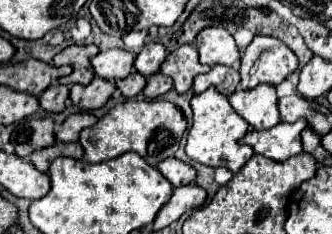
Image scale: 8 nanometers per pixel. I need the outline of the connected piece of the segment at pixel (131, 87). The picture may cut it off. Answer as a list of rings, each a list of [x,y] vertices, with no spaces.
[[[132,71],[128,77],[116,81],[116,87],[122,91],[124,97],[134,97],[134,95],[138,95],[138,93],[144,89],[144,85],[146,85],[146,79],[144,79],[138,71]]]

